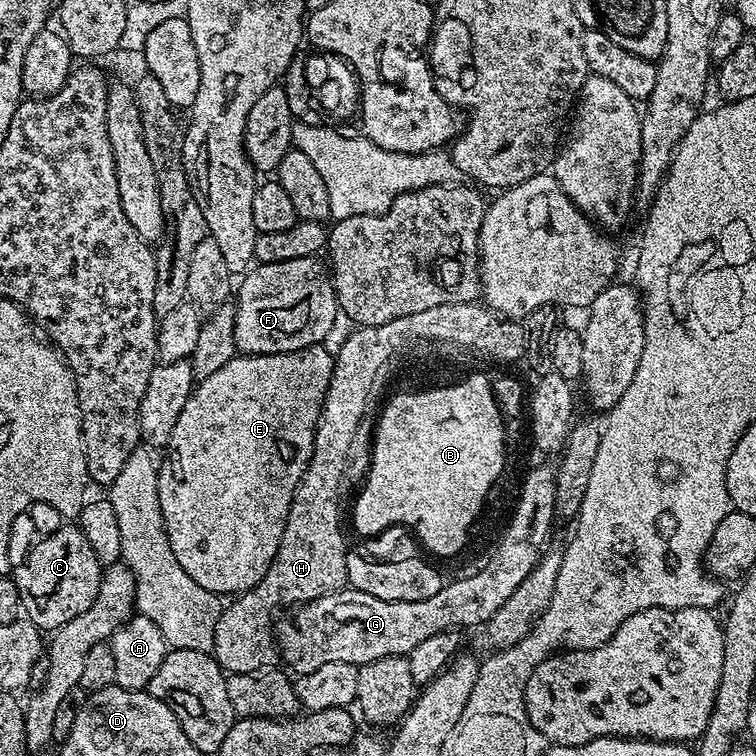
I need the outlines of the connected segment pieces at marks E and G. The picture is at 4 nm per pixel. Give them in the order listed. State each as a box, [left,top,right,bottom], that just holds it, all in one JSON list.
[[156,347,334,594],[274,463,557,674]]

